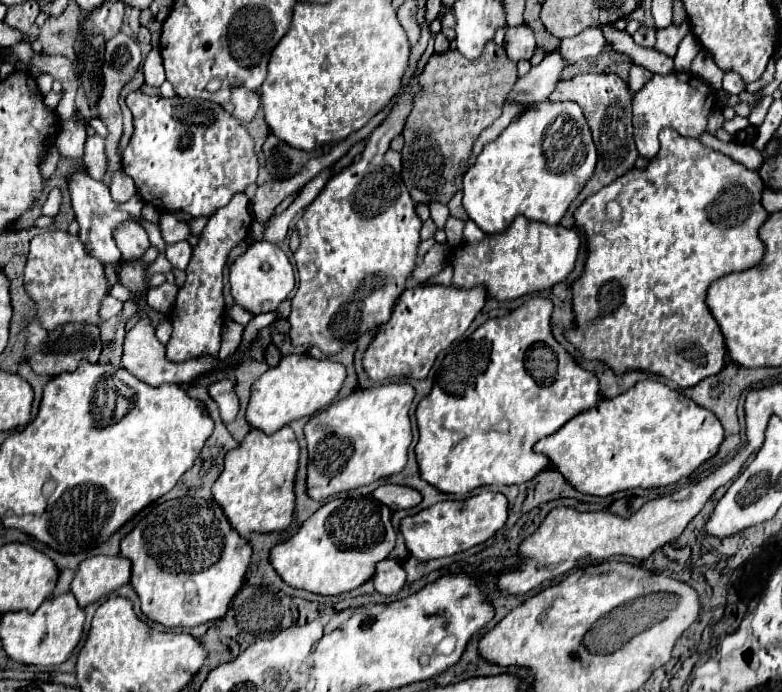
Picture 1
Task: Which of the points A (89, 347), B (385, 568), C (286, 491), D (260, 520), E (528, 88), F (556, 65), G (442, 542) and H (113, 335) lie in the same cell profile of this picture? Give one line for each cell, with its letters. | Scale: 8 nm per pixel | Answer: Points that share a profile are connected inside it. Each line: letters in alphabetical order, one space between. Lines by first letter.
A
B
C D
E F
G
H

